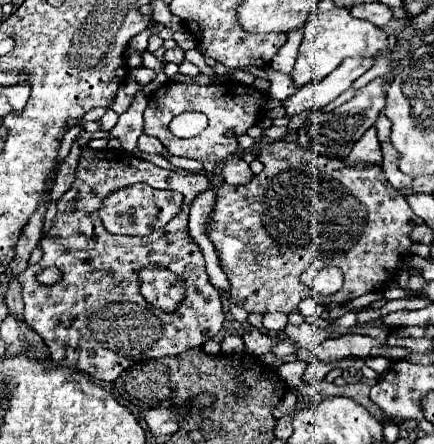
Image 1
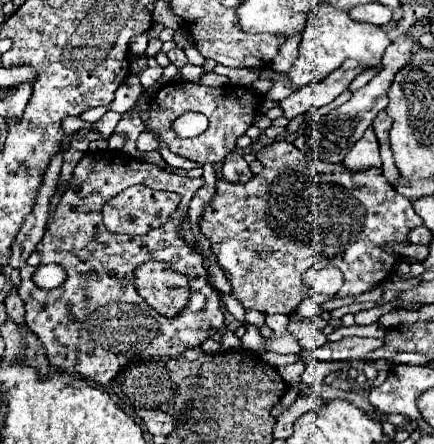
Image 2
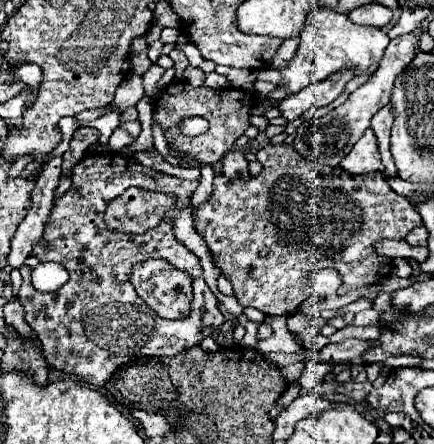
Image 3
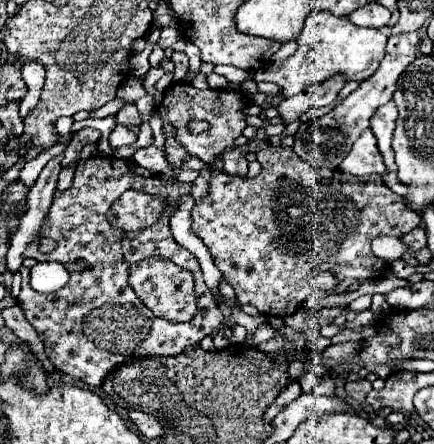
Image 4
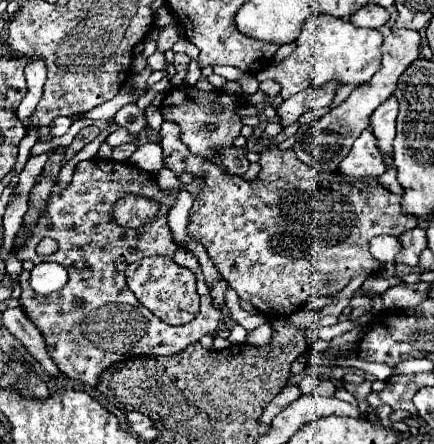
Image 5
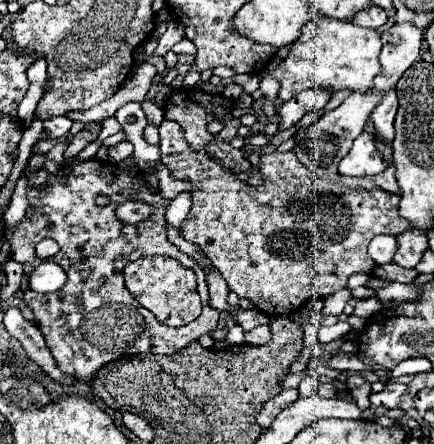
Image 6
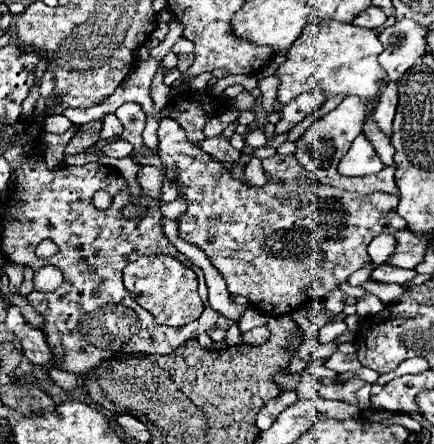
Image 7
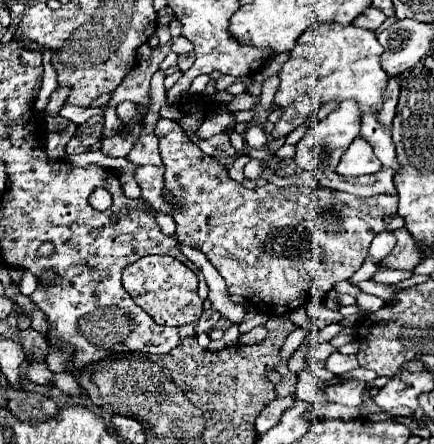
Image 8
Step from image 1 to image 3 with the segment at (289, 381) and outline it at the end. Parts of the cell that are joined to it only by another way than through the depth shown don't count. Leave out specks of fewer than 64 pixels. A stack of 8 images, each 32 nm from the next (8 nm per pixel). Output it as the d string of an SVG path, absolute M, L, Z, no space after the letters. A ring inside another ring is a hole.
M294 362L294 364L286 366L282 372L284 372L286 380L294 384L294 382L298 382L298 380L300 380L300 376L302 376L302 370L304 370L304 362Z

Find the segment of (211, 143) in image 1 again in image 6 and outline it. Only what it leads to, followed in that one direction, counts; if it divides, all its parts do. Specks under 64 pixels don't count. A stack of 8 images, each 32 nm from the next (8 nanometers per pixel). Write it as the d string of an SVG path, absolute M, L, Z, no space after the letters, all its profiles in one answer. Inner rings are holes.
M182 88L182 90L172 92L172 96L168 98L168 102L166 102L166 106L164 106L164 116L166 116L168 120L176 120L176 122L182 126L188 144L190 144L194 150L198 150L198 152L204 152L204 146L206 146L210 140L214 140L214 138L216 138L216 140L228 140L228 142L230 142L230 140L236 136L236 132L238 132L238 128L240 128L240 120L238 120L238 118L232 118L230 112L232 112L232 100L230 100L230 98L218 96L218 94L208 94L208 92L196 90L196 88ZM214 118L224 122L224 130L222 130L220 134L216 134L216 136L212 136L212 134L206 132L206 124L212 122Z

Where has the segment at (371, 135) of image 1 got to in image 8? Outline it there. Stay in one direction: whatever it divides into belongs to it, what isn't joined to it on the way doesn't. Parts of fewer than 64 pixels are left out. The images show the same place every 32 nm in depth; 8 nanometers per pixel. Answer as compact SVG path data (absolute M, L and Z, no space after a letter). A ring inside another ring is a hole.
M356 138L348 146L348 150L340 158L340 164L336 166L336 174L346 178L376 174L378 170L380 170L380 160L376 160L376 154L372 152L370 144L366 144L362 138Z

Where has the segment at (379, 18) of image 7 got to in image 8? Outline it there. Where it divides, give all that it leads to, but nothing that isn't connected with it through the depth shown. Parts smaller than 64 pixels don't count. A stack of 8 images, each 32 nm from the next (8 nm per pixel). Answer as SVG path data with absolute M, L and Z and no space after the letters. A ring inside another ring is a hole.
M370 6L352 24L358 26L358 28L366 28L366 30L372 30L374 32L374 30L378 30L384 24L384 20L386 20L384 12L382 10L376 10L374 6Z

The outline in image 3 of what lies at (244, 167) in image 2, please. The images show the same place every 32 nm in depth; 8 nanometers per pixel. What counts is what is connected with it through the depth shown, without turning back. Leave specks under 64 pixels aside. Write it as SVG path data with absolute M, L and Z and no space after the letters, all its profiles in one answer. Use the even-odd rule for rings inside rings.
M230 150L228 154L224 154L222 162L224 162L224 174L228 178L244 178L244 180L250 178L248 160L240 150Z

